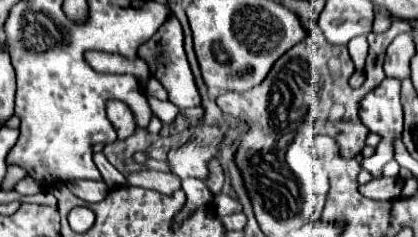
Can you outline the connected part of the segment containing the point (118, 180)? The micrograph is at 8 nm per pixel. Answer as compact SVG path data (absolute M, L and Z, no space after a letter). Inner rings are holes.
M102 152L94 154L94 162L96 162L96 166L98 166L100 174L102 174L102 180L106 182L108 188L120 188L120 186L126 186L128 184L126 178L106 160L106 156Z

